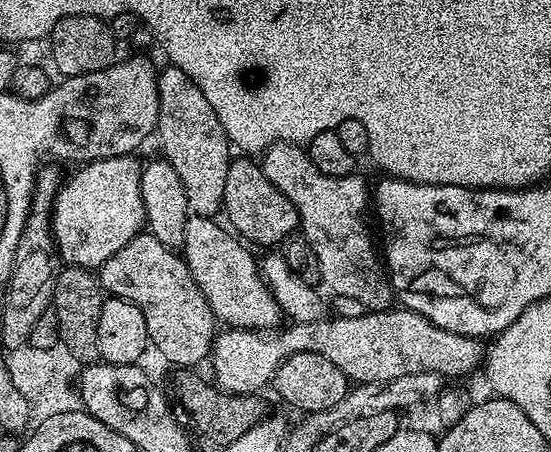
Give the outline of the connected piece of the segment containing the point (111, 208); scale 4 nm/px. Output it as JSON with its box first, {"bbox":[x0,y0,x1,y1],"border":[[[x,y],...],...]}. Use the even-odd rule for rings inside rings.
{"bbox":[51,155,145,270],"border":[[[136,155],[112,156],[90,160],[69,181],[60,185],[53,202],[51,227],[58,257],[66,265],[88,270],[100,269],[131,238],[142,231],[145,223],[141,193],[142,161]]]}

